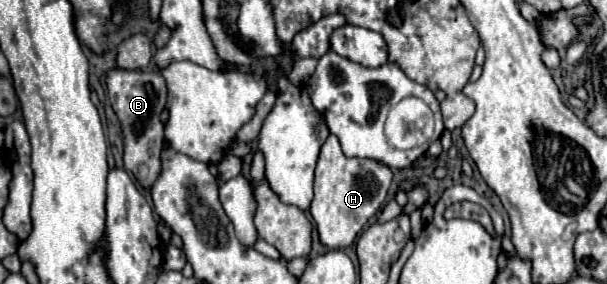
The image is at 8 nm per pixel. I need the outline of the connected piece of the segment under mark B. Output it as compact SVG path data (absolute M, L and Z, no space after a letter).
M111 70L107 74L107 94L121 124L121 136L125 142L125 170L131 172L145 190L149 190L161 174L161 150L165 136L159 112L167 102L165 80L157 70Z

